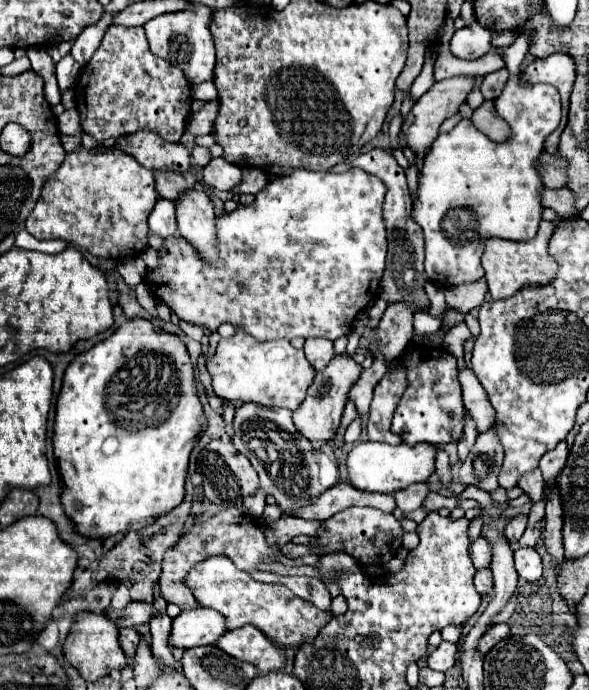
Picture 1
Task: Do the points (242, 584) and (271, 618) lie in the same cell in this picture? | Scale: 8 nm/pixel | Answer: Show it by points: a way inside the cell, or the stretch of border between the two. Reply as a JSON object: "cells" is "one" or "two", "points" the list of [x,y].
{"cells":"one","points":[[273,612]]}

